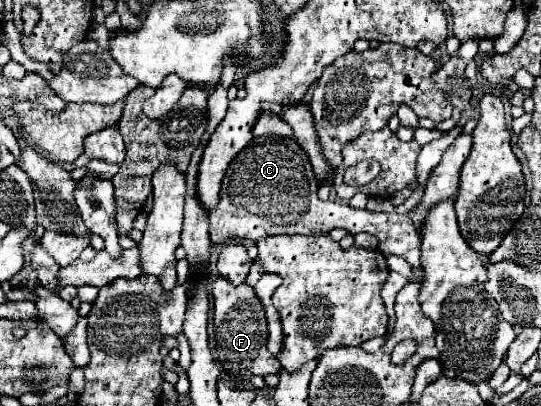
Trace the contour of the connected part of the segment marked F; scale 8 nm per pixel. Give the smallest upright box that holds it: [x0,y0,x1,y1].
[213,279,281,383]

